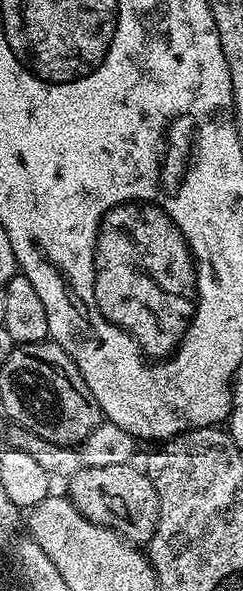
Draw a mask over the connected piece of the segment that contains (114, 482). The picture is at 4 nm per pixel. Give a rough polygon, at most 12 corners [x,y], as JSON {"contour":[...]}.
{"contour":[[141,466],[83,467],[68,497],[96,525],[149,544],[160,505]]}

